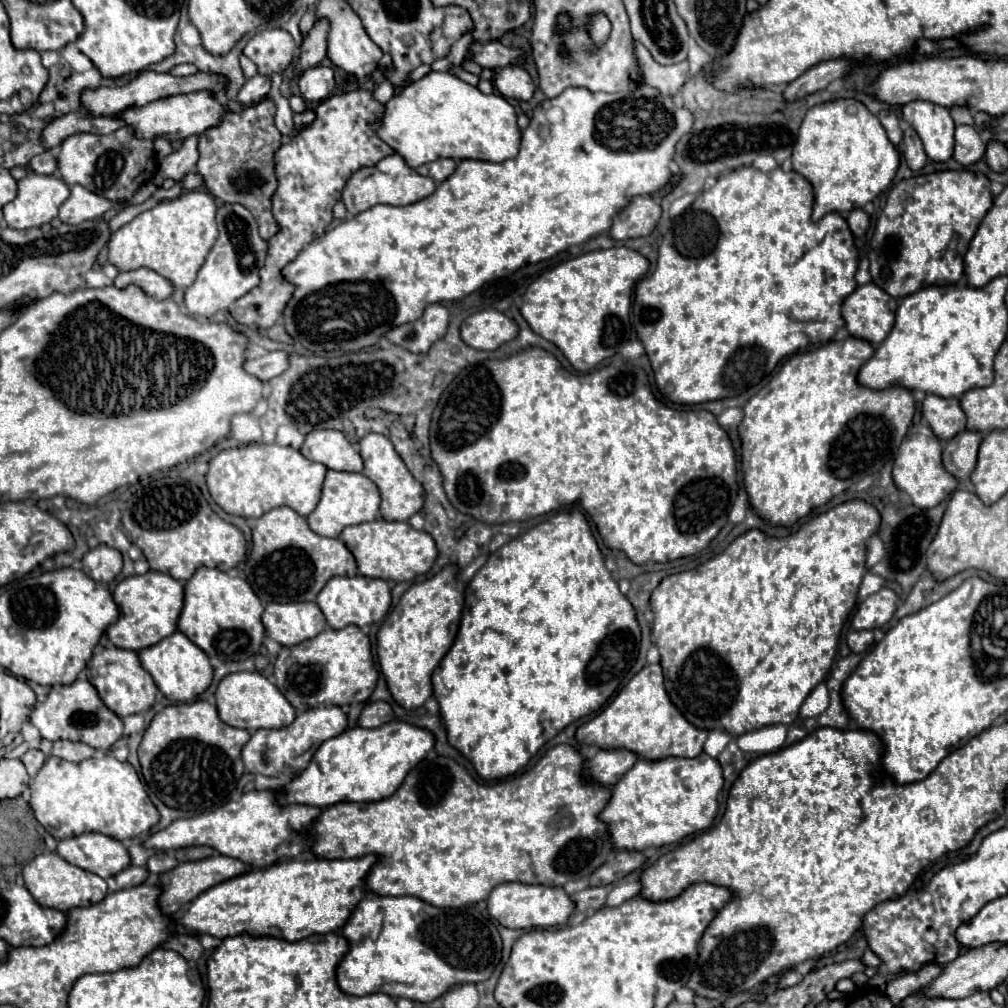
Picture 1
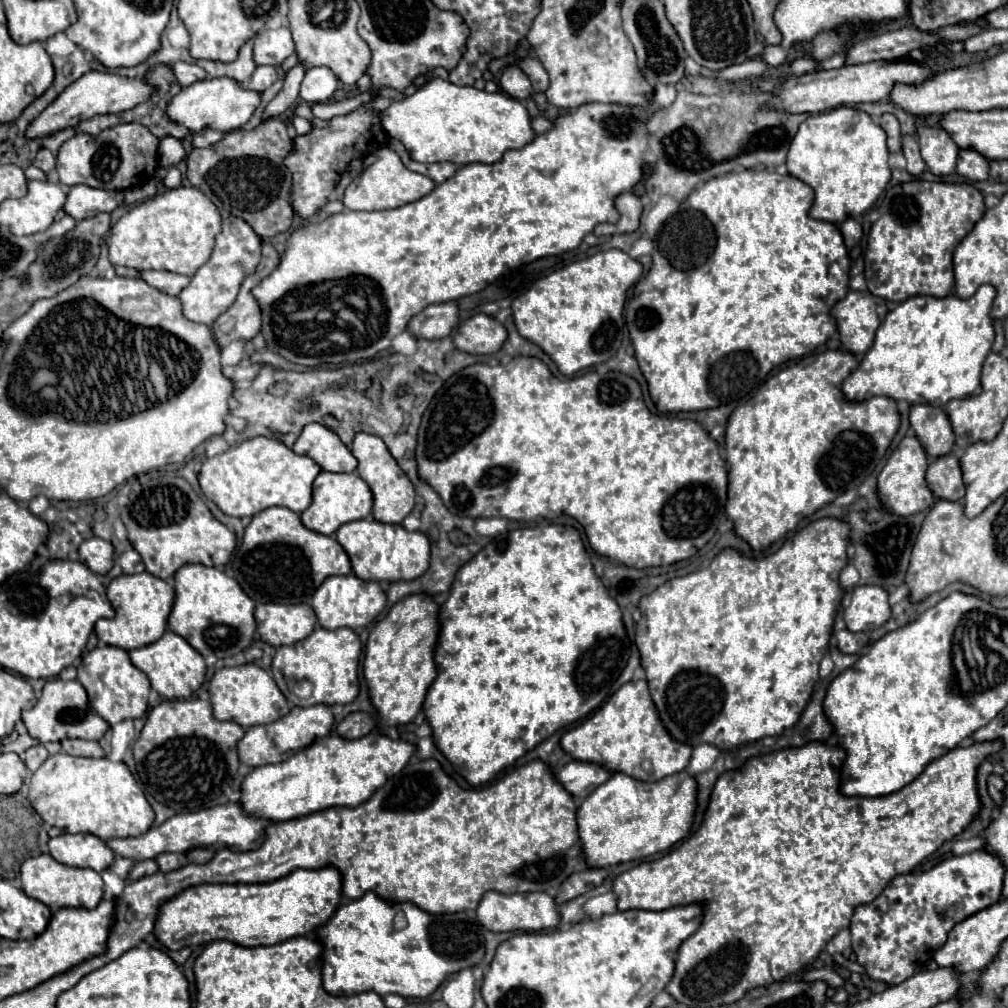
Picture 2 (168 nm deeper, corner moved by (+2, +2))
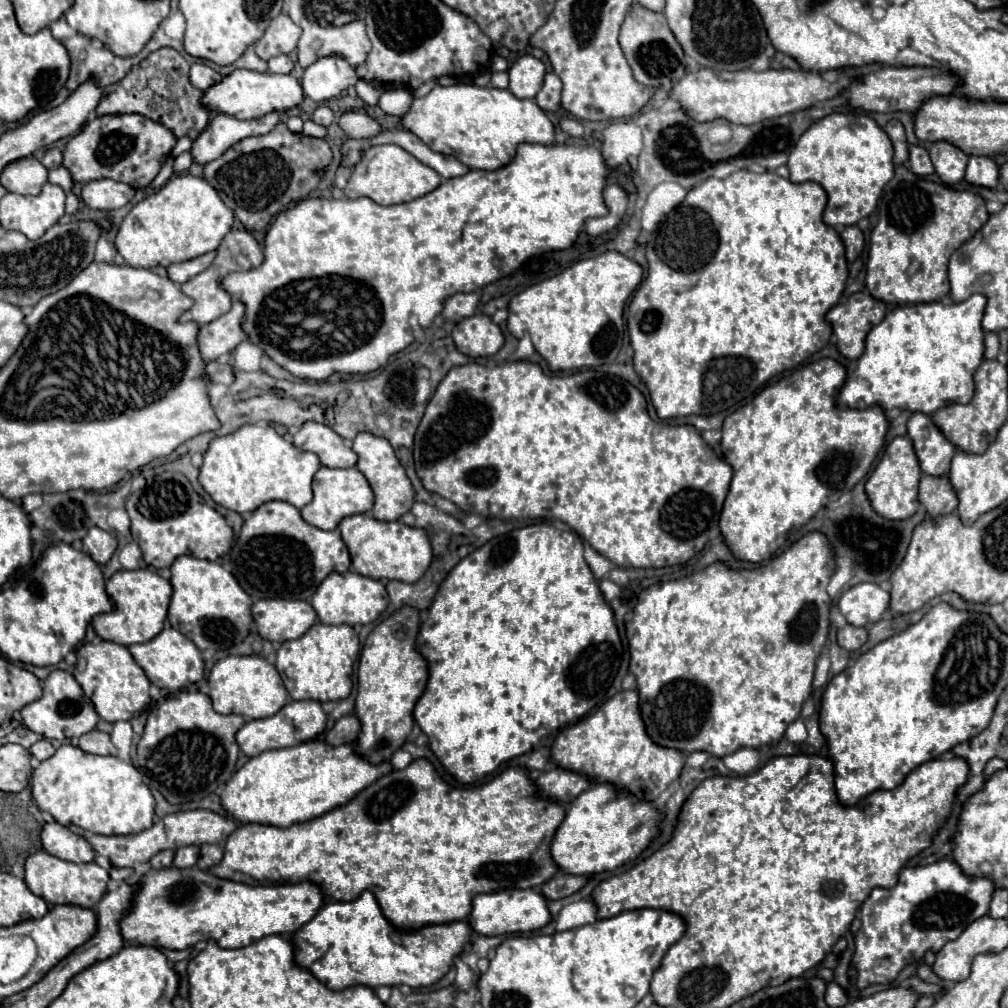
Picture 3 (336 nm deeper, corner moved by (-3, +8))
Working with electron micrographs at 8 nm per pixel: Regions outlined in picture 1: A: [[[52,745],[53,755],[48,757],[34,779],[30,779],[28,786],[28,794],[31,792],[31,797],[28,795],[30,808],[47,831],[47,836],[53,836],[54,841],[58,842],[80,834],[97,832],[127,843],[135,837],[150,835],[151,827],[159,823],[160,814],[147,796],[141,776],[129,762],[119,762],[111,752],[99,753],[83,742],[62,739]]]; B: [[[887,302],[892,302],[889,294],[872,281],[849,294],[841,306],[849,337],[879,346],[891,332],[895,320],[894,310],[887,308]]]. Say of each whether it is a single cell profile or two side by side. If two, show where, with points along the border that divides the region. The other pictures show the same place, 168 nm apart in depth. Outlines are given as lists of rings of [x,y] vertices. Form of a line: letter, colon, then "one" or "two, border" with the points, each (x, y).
A: two, border (99, 753), (76, 762), (52, 755)
B: one

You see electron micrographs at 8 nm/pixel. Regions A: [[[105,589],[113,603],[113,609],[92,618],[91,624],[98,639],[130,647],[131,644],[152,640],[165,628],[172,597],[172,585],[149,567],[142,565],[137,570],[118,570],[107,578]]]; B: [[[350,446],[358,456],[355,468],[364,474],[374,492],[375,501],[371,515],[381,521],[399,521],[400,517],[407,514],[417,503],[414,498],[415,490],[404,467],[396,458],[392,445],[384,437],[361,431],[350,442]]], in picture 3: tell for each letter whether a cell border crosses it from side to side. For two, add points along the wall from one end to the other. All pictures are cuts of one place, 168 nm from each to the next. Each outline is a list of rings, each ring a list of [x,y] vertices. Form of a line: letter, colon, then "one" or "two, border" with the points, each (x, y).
A: one
B: one

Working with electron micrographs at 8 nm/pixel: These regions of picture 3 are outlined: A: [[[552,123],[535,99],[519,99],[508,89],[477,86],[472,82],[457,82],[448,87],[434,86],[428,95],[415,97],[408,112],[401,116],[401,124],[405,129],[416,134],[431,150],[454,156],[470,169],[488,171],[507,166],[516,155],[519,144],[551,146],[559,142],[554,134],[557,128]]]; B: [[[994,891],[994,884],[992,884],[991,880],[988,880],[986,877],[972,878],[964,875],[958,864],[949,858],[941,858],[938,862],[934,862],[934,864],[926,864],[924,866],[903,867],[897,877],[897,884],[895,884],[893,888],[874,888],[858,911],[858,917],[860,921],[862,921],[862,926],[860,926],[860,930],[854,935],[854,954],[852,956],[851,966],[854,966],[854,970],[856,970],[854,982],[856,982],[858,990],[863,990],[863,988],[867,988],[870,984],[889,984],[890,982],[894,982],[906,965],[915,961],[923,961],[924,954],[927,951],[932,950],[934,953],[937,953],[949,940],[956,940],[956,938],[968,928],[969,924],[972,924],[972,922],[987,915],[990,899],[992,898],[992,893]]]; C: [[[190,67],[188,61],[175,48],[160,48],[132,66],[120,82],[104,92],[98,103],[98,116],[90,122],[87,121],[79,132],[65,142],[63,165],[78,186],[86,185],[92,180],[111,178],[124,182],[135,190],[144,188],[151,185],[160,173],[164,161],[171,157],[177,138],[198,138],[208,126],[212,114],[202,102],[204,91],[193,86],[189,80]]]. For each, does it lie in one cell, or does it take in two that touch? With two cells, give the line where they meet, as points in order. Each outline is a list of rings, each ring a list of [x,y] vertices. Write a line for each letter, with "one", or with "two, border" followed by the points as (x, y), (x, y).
A: one
B: one
C: two, border (98, 116), (108, 113), (139, 113), (161, 123), (177, 137)

